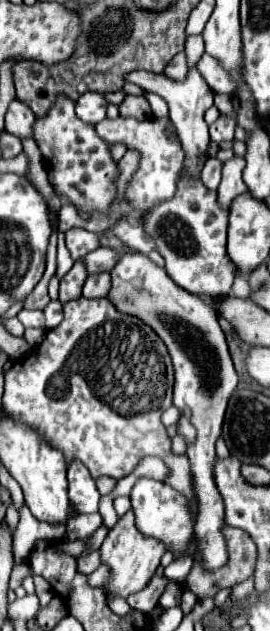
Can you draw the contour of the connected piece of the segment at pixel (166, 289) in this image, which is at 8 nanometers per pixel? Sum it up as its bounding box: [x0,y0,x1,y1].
[101,230,239,572]

